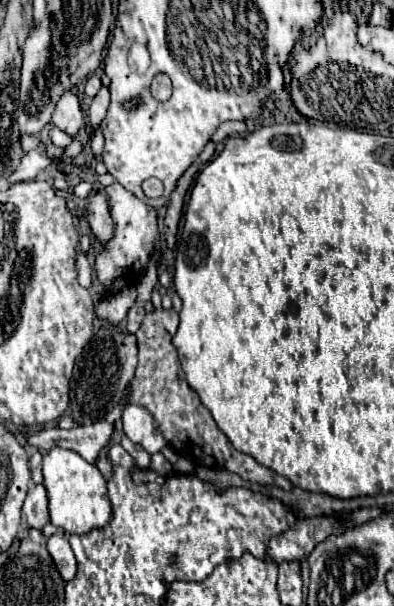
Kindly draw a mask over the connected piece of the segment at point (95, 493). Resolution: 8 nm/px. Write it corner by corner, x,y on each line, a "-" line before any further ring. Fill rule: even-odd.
56,447
44,453
44,485
50,499
50,523
64,529
68,535
84,535
92,529
102,529
112,519
112,503
108,499
106,479
100,469
78,453

